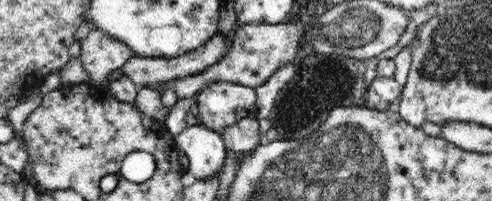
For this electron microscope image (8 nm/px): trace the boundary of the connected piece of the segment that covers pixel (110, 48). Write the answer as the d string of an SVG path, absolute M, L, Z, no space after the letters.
M93 28L81 42L81 62L92 83L103 84L108 87L107 77L125 67L136 55L123 41Z

